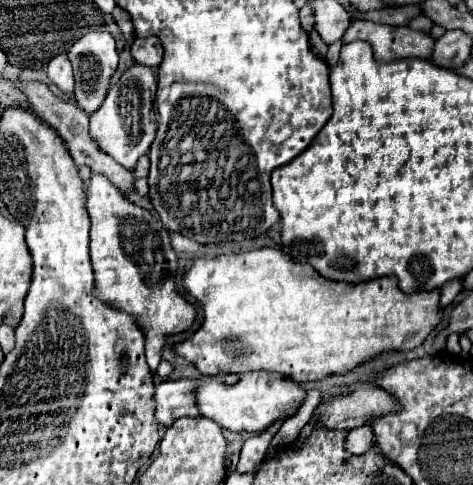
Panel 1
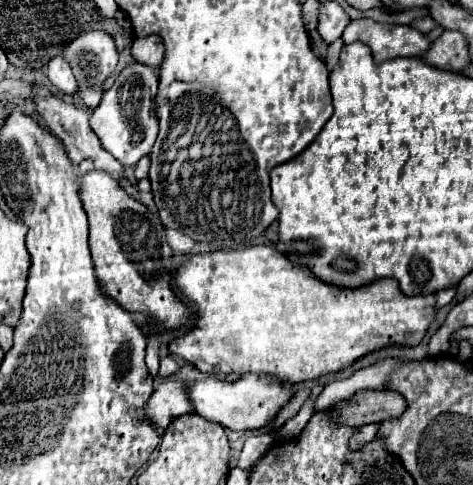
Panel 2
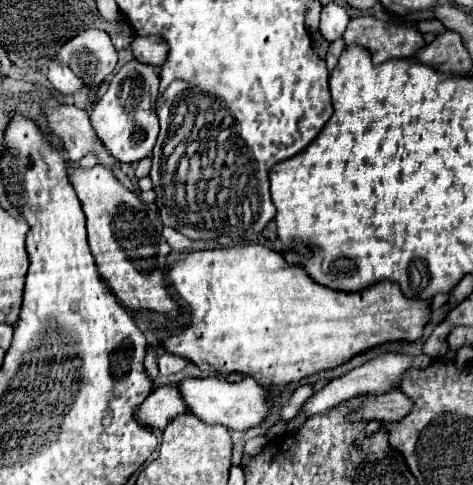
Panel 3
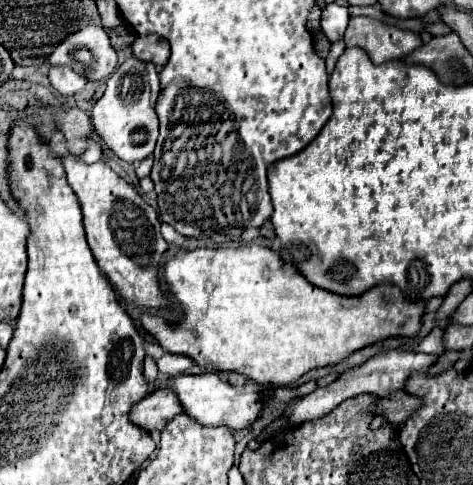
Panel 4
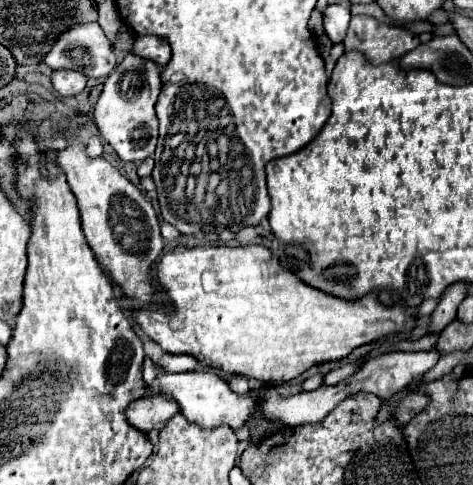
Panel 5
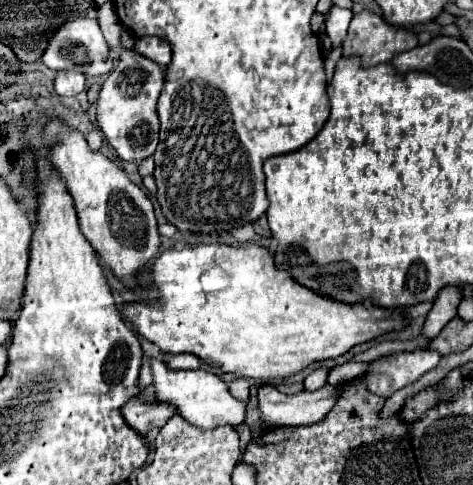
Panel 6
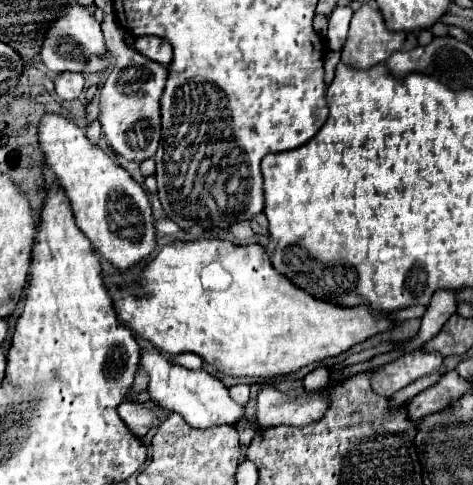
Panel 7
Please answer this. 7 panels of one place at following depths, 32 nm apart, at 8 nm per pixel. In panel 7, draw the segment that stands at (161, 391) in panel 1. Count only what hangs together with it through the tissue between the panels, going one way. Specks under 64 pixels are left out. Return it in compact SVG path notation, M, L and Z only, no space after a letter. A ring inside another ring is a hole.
M122 402L118 406L118 416L122 422L130 428L130 432L138 438L142 438L152 426L158 426L164 418L168 418L168 412L164 410L148 410L138 402Z

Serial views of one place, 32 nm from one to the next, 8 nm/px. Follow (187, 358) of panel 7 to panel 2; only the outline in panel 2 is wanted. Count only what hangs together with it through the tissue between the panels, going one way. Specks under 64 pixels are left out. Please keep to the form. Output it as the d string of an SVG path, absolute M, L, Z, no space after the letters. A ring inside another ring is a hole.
M164 356L160 358L160 376L170 376L180 370L180 364L176 362L174 356Z

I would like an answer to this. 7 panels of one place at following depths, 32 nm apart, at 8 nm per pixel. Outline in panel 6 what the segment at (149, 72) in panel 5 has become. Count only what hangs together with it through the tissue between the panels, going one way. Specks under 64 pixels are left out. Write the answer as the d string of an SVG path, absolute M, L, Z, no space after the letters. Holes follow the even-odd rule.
M106 2L98 8L98 22L104 32L106 42L110 44L110 50L118 52L118 60L114 64L114 70L106 78L100 98L98 98L98 126L102 134L106 136L108 144L116 150L116 154L122 160L136 160L142 162L144 158L152 156L158 146L158 132L160 132L160 120L156 112L158 96L164 86L164 68L156 62L140 56L134 50L126 50L120 42L122 26L118 22L118 16L114 12L112 2Z

